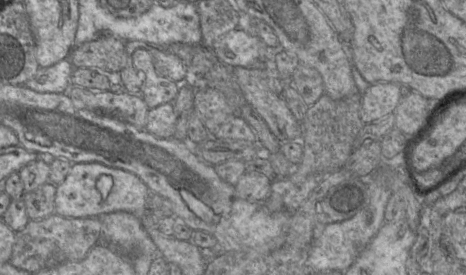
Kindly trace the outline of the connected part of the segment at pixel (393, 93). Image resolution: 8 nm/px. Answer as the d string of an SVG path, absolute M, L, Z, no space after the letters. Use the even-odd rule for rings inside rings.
M393 82L371 84L361 96L360 118L364 124L393 113L403 96L403 87Z

